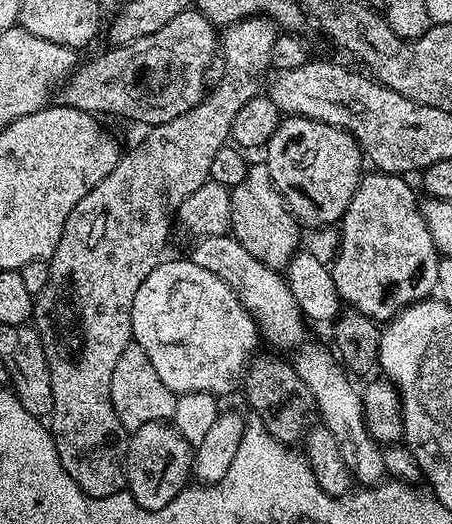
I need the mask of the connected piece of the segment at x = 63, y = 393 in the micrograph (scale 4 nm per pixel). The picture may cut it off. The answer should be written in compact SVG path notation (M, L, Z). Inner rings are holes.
M266 17L242 19L236 23L226 24L221 31L223 76L220 77L219 84L212 91L210 88L204 94L203 99L193 109L189 109L189 113L181 113L181 117L173 117L173 121L165 121L161 125L150 128L146 132L147 136L143 139L143 143L147 147L135 147L128 155L126 152L120 158L119 164L113 169L113 173L109 173L109 177L102 179L96 187L89 189L89 193L85 193L85 197L81 197L81 201L77 201L77 206L74 207L73 213L69 213L69 221L65 221L65 229L61 229L61 241L57 241L57 249L49 260L51 269L49 281L45 285L43 292L35 300L33 326L39 332L39 336L43 338L43 348L47 354L47 364L49 365L49 373L53 381L53 409L49 416L49 430L55 442L57 457L61 457L61 465L65 469L65 473L69 473L69 477L73 477L73 481L77 481L79 488L87 495L104 499L110 495L120 494L124 490L127 481L125 464L127 461L127 440L129 433L121 425L121 421L113 409L111 382L113 381L113 368L116 367L117 360L121 358L121 353L125 353L125 349L133 341L131 334L133 297L137 297L137 289L143 285L145 277L149 277L149 273L153 273L153 269L158 263L163 262L165 258L165 252L163 250L166 249L167 238L171 235L170 223L173 223L172 216L171 219L167 216L167 191L172 191L176 197L182 197L193 193L193 189L201 189L201 185L205 185L210 180L213 157L216 156L219 149L229 143L233 117L237 117L237 112L248 101L253 101L255 95L260 94L262 87L259 86L262 85L263 78L265 78L264 83L268 78L267 71L270 72L272 70L271 54L273 53L273 41L275 40L276 34L277 28L275 24Z

